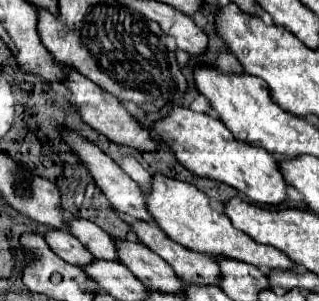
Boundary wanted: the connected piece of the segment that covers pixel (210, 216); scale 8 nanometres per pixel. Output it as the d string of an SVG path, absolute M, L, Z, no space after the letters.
M157 174L153 176L151 190L145 194L145 198L147 198L147 208L155 218L157 226L171 240L179 242L181 246L193 252L201 252L207 256L223 256L223 258L253 264L257 268L267 268L267 270L295 270L295 262L287 254L283 254L273 246L253 242L253 238L237 230L225 214L219 214L217 210L213 210L211 200L203 192L199 192L193 184L171 180L167 176Z

